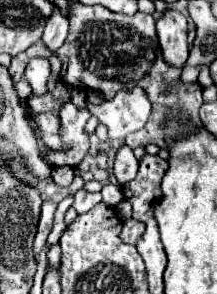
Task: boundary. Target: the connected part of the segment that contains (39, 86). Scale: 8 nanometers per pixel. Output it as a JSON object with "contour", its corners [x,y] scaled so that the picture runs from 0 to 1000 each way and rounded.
{"contour":[[[207,194],[143,201],[115,235],[115,269],[134,276],[152,323],[217,316],[217,276],[226,276],[226,207]]]}

